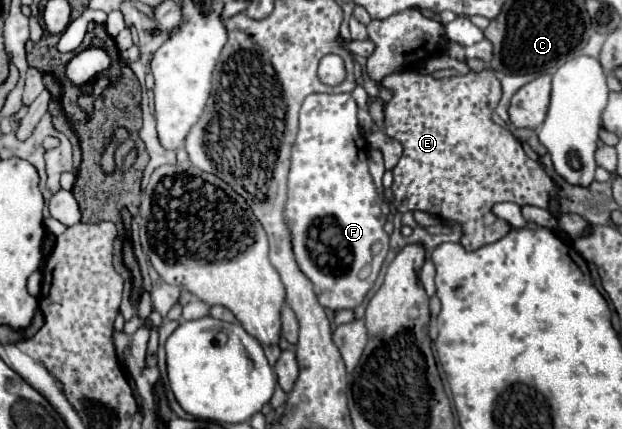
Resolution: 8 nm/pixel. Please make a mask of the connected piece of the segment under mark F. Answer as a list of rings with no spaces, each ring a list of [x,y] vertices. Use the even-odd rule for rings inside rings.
[[[313,93],[305,97],[299,111],[299,133],[291,151],[287,187],[285,223],[291,229],[291,245],[299,269],[313,283],[315,295],[323,307],[333,311],[355,309],[375,285],[389,251],[389,237],[383,231],[385,215],[381,213],[381,195],[377,193],[367,167],[367,141],[357,123],[357,103],[349,93]],[[375,243],[383,245],[379,253],[373,253]]]

